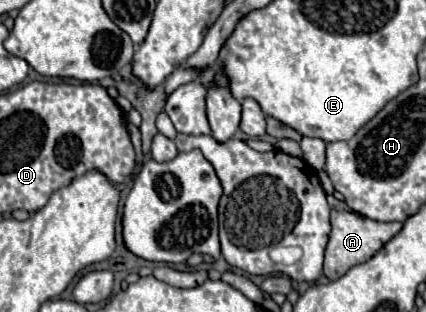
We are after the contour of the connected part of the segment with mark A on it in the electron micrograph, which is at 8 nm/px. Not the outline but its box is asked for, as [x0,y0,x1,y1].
[323,194,401,280]

